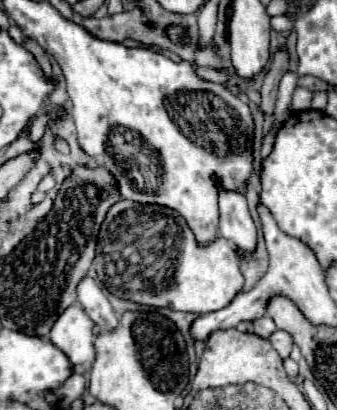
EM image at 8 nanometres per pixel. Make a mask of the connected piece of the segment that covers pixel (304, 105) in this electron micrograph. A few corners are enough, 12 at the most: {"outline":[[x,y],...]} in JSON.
{"outline":[[296,88],[292,110],[310,110],[312,92]]}

